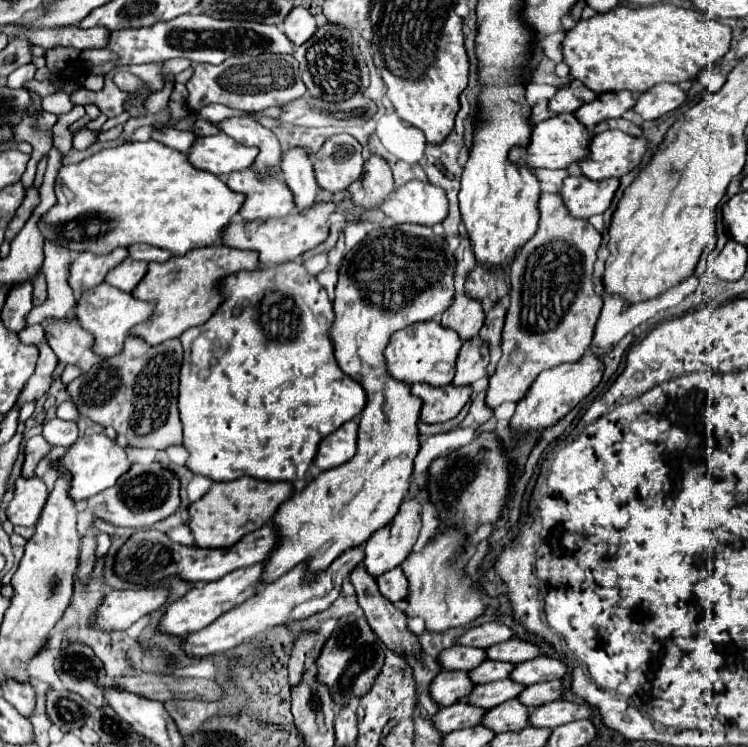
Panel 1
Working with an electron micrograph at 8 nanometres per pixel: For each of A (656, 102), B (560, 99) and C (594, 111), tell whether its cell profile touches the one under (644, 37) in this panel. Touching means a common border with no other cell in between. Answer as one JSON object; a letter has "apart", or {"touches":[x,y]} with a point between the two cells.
{"A":{"touches":[657,84]},"B":{"touches":[589,89]},"C":{"touches":[617,90]}}

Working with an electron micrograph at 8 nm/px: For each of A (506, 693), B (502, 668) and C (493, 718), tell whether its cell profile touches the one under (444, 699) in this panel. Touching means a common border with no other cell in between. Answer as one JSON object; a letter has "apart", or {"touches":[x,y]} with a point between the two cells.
{"A":{"touches":[470,692]},"B":{"touches":[471,679]},"C":"apart"}

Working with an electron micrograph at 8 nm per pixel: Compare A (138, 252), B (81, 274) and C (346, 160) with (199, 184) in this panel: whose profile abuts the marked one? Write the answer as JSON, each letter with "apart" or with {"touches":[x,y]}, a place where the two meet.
{"A":{"touches":[152,245]},"B":{"touches":[101,254]},"C":"apart"}

